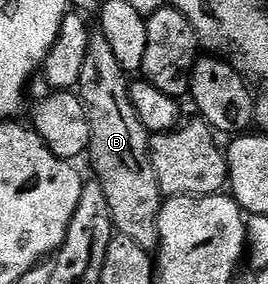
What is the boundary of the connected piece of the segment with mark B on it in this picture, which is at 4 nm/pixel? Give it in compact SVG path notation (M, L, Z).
M93 33L90 49L86 49L86 62L82 65L78 88L78 98L90 125L86 155L92 158L92 167L96 170L95 182L100 183L102 193L106 193L113 228L152 253L160 245L158 217L162 196L158 177L154 177L154 165L150 165L150 132L142 125L130 101L129 86L129 76L122 65L118 65L106 37Z

